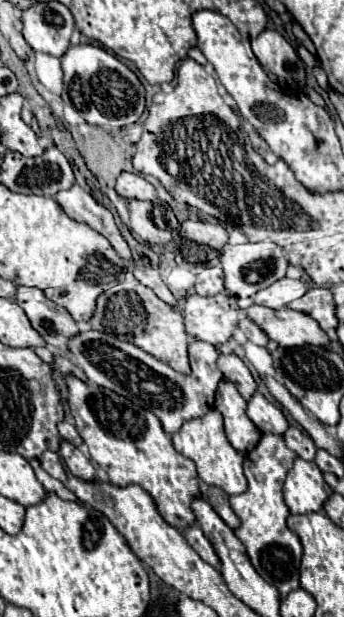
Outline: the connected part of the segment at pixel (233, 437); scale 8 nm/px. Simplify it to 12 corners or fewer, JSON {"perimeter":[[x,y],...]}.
{"perimeter":[[232,381],[218,385],[214,405],[224,415],[232,447],[250,453],[262,433]]}

